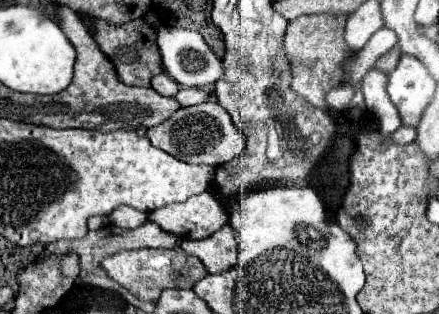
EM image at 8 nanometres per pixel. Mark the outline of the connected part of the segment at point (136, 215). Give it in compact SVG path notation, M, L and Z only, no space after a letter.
M120 206L110 214L110 222L120 228L138 228L144 222L148 222L148 214L134 210L130 206Z

